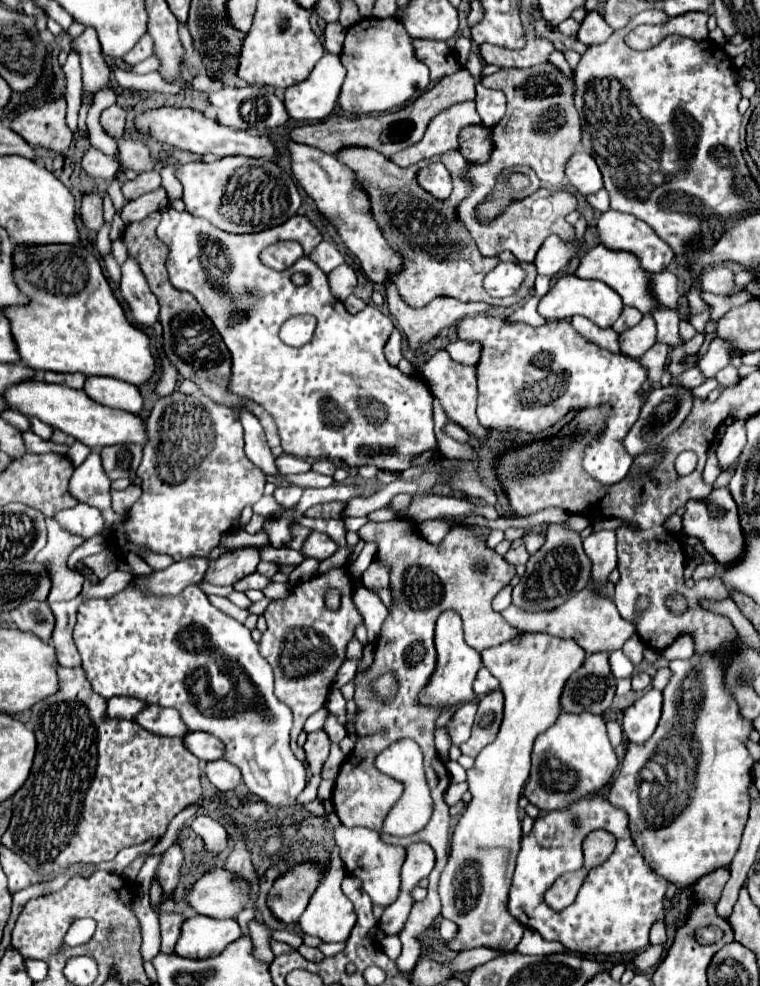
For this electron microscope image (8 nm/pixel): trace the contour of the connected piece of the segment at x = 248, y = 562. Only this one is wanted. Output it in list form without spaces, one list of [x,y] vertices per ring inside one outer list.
[[[258,547],[228,551],[228,553],[224,553],[212,561],[204,581],[214,583],[214,585],[232,585],[234,581],[254,573],[258,561],[260,561],[260,549]]]

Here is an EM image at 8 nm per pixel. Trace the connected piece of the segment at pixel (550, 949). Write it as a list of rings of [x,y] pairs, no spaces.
[[[526,927],[522,940],[514,951],[525,955],[546,955],[546,953],[550,955],[550,953],[560,953],[560,951],[566,951],[566,949],[560,943],[546,941],[540,933]]]

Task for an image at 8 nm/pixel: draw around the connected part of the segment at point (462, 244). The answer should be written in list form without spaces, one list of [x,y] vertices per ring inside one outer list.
[[[364,147],[342,149],[342,153],[338,153],[336,157],[344,165],[348,165],[356,173],[358,181],[364,185],[372,201],[374,219],[378,221],[386,241],[404,259],[404,271],[394,277],[394,283],[398,287],[400,297],[406,303],[410,303],[412,307],[424,307],[434,297],[454,297],[458,301],[484,301],[488,305],[502,307],[518,303],[508,299],[492,299],[484,293],[484,275],[490,269],[494,269],[500,261],[516,261],[516,257],[510,251],[504,251],[496,257],[484,257],[474,245],[474,239],[470,237],[464,223],[456,217],[456,207],[472,191],[472,183],[464,179],[464,171],[470,167],[470,163],[460,155],[460,151],[448,151],[432,159],[444,163],[454,179],[454,191],[446,201],[430,197],[430,193],[426,193],[416,181],[416,173],[430,161],[420,161],[412,167],[402,169],[394,165],[390,159],[386,159],[382,153]]]

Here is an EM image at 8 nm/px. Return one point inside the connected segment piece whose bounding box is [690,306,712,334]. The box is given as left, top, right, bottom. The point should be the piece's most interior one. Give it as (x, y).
(698, 321)

